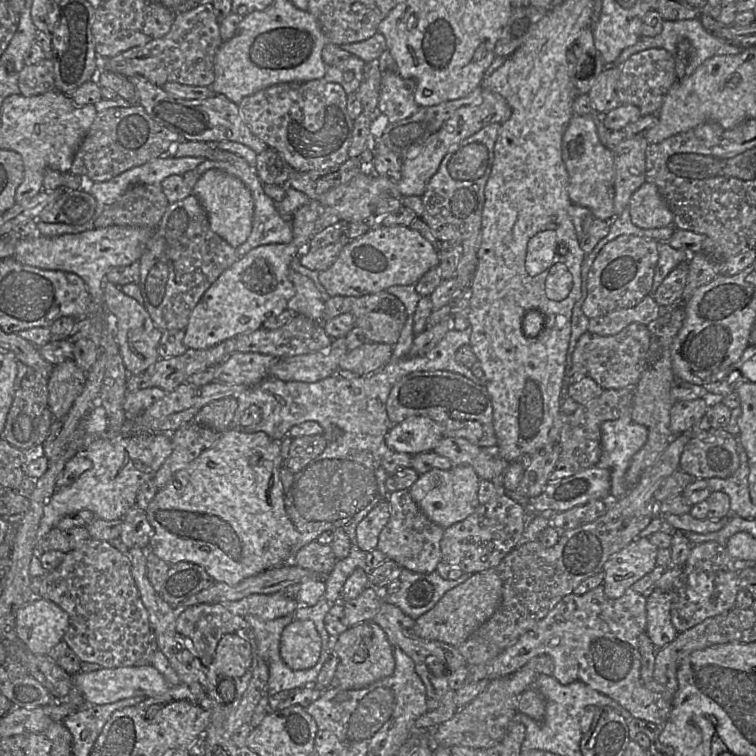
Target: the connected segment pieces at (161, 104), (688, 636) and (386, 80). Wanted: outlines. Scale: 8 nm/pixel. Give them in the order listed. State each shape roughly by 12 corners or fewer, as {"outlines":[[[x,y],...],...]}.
{"outlines":[[[143,76],[137,104],[184,140],[269,148],[222,94],[185,100]],[[733,609],[678,633],[657,649],[653,679],[678,689],[691,653],[742,641]],[[382,74],[378,112],[390,123],[415,114],[416,82]]]}

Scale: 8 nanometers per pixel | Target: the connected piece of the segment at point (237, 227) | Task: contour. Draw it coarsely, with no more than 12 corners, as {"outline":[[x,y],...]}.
{"outline":[[200,175],[193,194],[234,248],[252,230],[254,200],[239,178]]}

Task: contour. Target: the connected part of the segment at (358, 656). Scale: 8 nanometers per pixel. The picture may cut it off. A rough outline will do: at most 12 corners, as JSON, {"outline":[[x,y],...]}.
{"outline":[[373,621],[333,642],[334,685],[360,689],[393,674],[394,647]]}

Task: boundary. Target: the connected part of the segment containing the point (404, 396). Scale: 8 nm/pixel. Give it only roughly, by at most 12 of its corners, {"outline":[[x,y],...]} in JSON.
{"outline":[[416,371],[390,391],[393,424],[426,416],[444,437],[498,443],[483,384]]}

